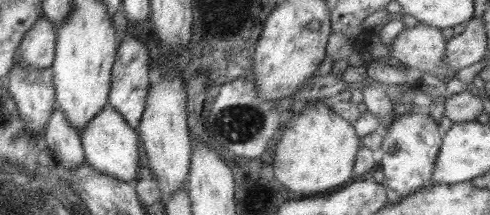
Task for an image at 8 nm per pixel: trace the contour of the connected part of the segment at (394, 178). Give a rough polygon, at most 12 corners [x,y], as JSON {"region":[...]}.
{"region":[[407,112],[382,135],[385,185],[405,199],[434,184],[443,132]]}

